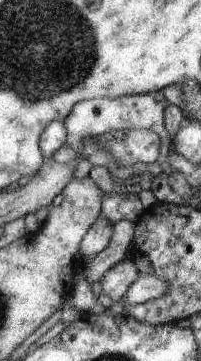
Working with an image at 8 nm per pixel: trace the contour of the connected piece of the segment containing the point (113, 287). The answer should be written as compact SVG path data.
M133 259L120 261L115 267L111 267L101 277L99 287L100 293L105 293L111 300L122 302L133 283L139 279L139 269Z

